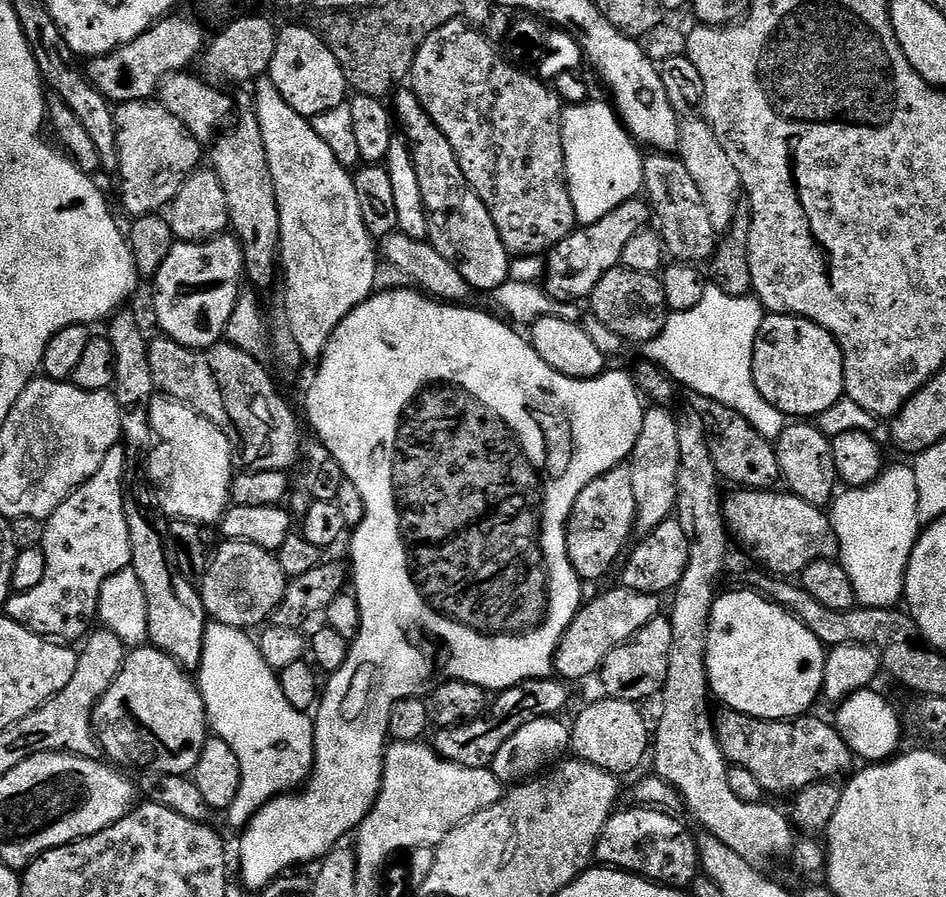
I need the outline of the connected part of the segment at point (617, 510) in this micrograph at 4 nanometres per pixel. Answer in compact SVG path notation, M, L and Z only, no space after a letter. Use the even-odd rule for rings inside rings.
M631 467L611 468L606 474L594 478L594 482L578 494L570 510L566 534L568 557L581 581L600 580L615 566L616 559L618 564L629 547L628 539L634 536L635 527L636 503Z

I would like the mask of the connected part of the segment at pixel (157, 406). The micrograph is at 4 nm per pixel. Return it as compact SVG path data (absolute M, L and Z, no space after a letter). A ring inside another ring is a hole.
M163 394L152 397L150 422L153 433L168 443L172 460L176 463L172 468L172 485L162 496L164 515L205 526L219 525L232 499L234 449L230 437L214 426L210 418Z

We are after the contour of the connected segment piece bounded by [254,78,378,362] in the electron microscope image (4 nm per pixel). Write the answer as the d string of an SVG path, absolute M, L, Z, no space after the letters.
M261 78L255 81L254 88L256 117L258 126L262 126L262 142L266 142L266 162L270 162L274 194L278 194L284 312L288 315L288 328L292 331L291 341L299 349L301 357L305 361L316 362L328 349L330 338L342 320L377 291L378 244L366 230L353 173L318 136L311 119L298 114L298 110L282 98L272 80Z

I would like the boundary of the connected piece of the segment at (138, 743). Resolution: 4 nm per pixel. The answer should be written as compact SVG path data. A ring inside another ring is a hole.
M145 646L129 651L118 678L92 715L96 739L113 765L149 768L149 773L162 776L195 773L202 748L210 739L210 725L197 681L188 676L184 667L162 650Z

